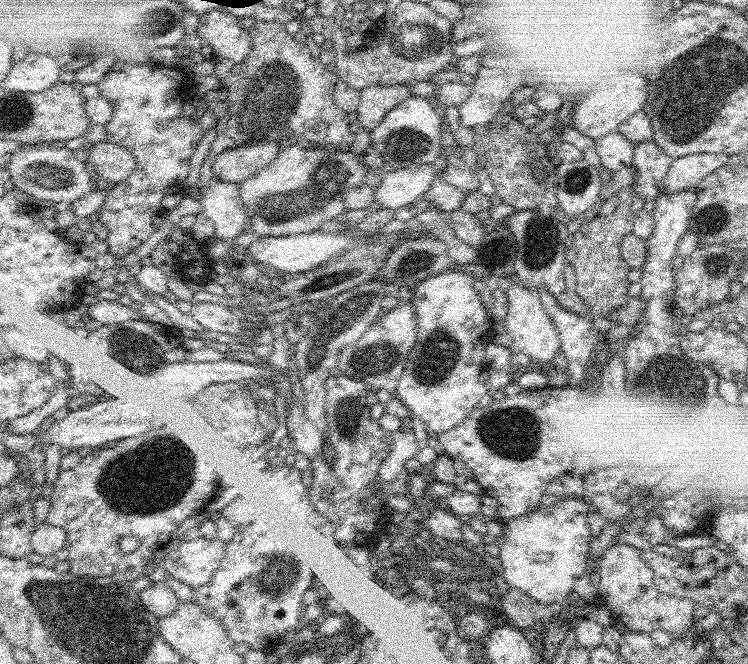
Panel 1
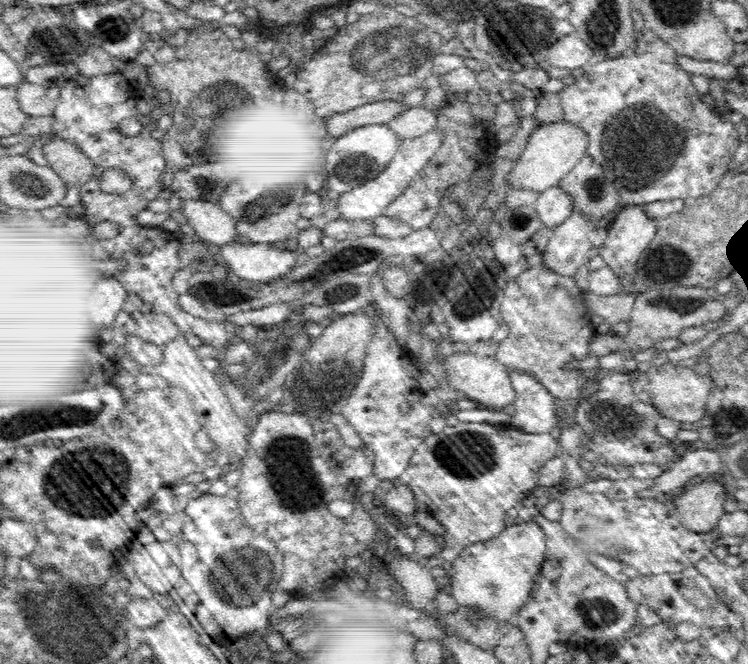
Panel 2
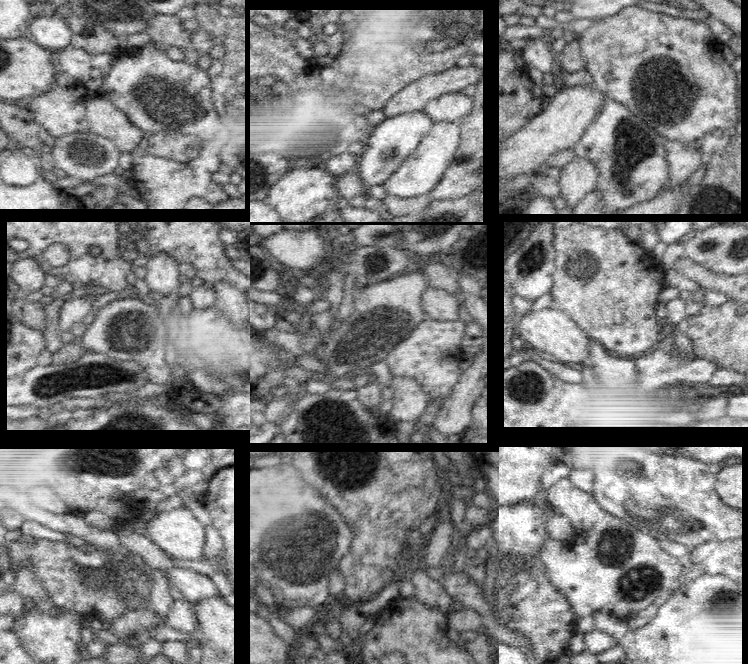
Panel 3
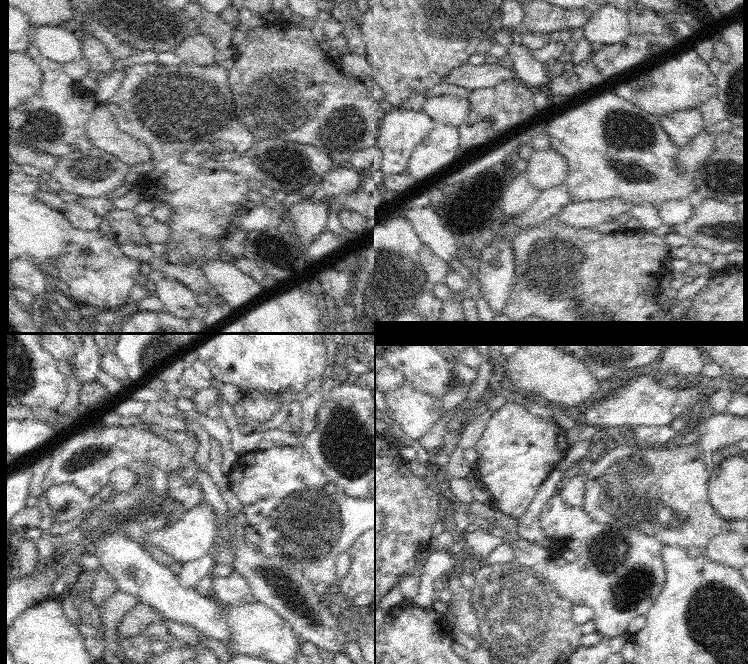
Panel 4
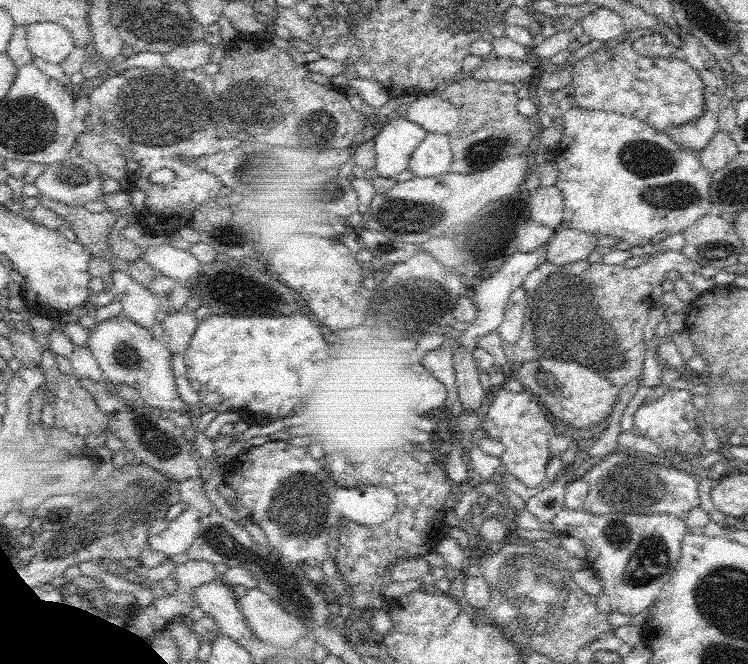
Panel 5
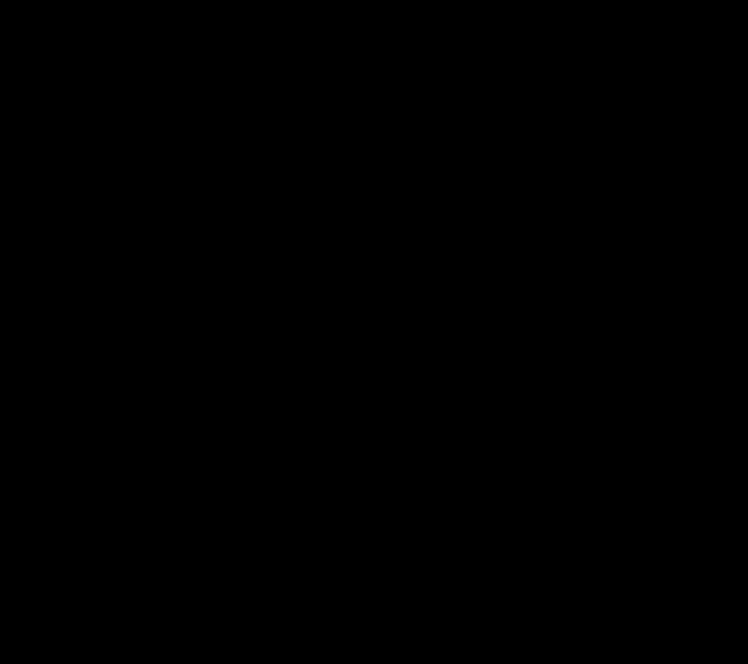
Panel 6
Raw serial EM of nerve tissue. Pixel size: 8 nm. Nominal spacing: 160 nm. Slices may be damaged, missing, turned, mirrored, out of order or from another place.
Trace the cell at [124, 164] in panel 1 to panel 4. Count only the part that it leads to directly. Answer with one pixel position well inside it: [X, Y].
[107, 138]

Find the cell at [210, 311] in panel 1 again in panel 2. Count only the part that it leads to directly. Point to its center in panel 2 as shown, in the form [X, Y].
[157, 329]

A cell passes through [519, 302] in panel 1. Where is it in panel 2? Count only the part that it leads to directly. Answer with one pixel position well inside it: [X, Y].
[485, 380]

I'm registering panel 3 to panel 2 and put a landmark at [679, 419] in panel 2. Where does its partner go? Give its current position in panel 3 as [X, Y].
[730, 366]

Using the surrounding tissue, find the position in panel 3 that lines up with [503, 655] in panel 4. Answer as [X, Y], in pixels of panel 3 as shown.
[500, 636]

